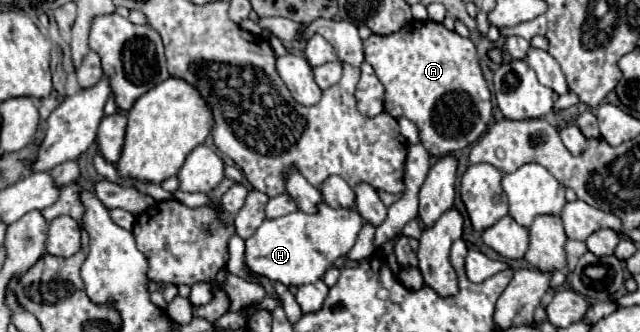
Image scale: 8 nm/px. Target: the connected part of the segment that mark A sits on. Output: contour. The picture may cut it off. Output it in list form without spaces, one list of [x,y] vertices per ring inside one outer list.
[[[411,21],[407,23],[405,27],[401,27],[397,33],[391,33],[391,35],[371,35],[369,39],[363,41],[363,49],[365,49],[365,61],[375,69],[377,77],[381,79],[383,87],[385,87],[385,111],[389,115],[393,115],[395,119],[399,117],[407,117],[409,121],[413,121],[419,129],[419,135],[421,135],[421,143],[423,147],[431,153],[431,155],[447,155],[447,153],[453,153],[457,149],[463,149],[467,145],[471,145],[473,141],[477,141],[481,137],[481,133],[487,129],[487,123],[491,119],[491,93],[487,89],[487,83],[483,79],[483,71],[481,71],[481,65],[479,65],[479,57],[477,57],[477,49],[473,45],[471,39],[467,37],[461,37],[457,35],[455,31],[449,31],[443,23],[435,23],[435,21]]]

